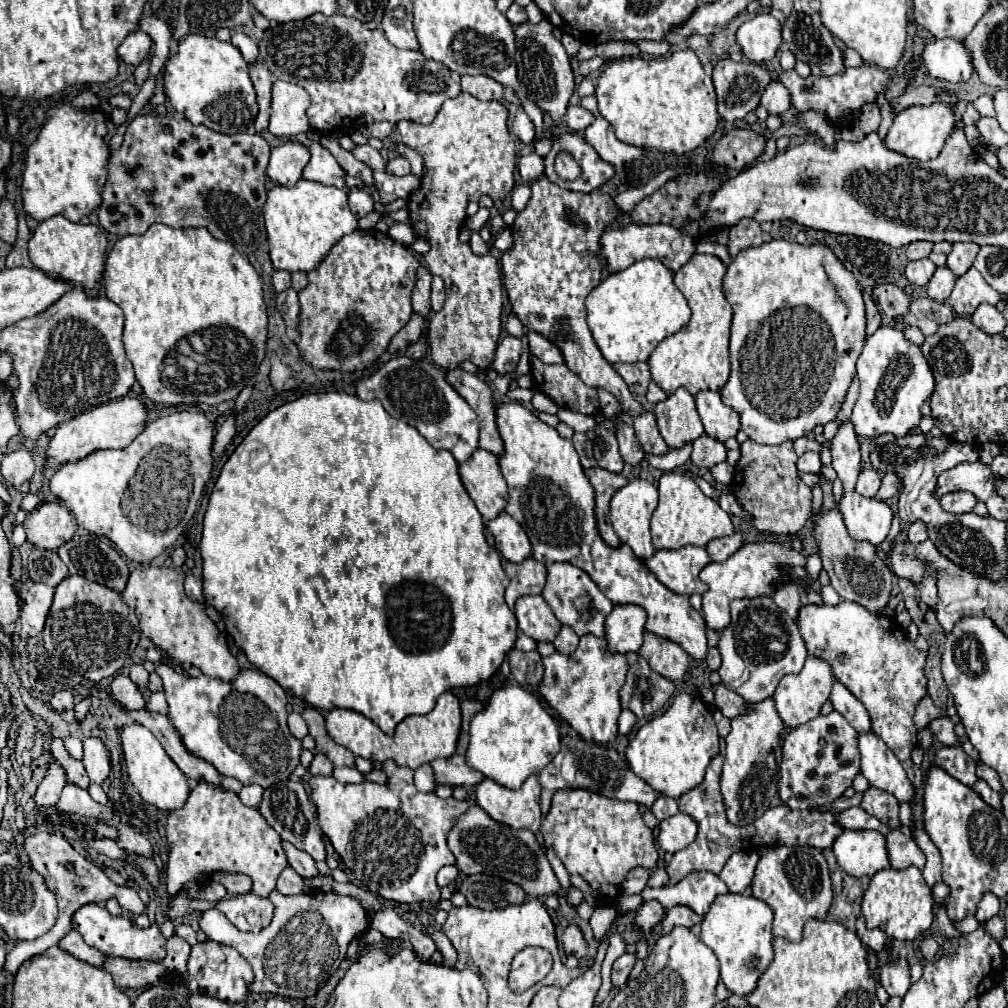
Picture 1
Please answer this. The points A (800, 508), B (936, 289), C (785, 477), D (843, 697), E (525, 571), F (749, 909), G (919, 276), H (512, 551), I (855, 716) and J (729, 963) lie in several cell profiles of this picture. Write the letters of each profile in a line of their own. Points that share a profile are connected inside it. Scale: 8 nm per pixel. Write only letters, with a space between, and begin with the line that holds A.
A C
B
D I
E
F J
G
H

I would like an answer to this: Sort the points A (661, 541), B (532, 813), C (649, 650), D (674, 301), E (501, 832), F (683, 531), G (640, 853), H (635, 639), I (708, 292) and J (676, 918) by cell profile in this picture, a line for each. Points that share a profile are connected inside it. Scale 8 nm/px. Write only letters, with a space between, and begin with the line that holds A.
A F
B
C
D
E
G
H
I
J

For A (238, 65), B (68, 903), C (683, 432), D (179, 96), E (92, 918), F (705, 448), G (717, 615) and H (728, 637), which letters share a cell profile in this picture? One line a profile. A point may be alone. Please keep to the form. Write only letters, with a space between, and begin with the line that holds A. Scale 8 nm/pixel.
A D
B
C
E
F
G
H

